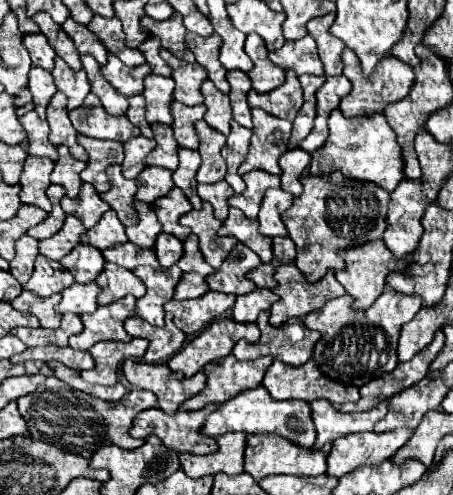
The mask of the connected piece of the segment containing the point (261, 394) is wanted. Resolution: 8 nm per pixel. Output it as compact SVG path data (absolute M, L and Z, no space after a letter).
M259 385L255 389L247 389L241 391L239 395L235 395L233 399L227 399L225 403L221 403L209 417L207 423L203 427L203 433L209 437L219 437L231 431L245 431L245 433L277 433L283 435L287 439L291 439L293 443L301 445L301 447L313 447L315 439L317 439L317 431L311 419L311 407L307 401L301 399L287 399L287 401L277 401L269 395L269 391Z

